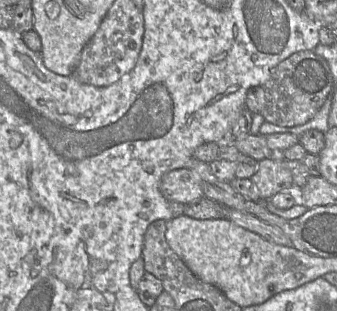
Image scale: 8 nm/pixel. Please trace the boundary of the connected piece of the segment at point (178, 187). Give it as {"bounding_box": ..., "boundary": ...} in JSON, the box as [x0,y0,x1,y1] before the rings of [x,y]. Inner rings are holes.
{"bounding_box":[160,168,204,204],"boundary":[[[180,168],[164,174],[160,192],[168,202],[189,204],[204,196],[200,177],[191,169]]]}

